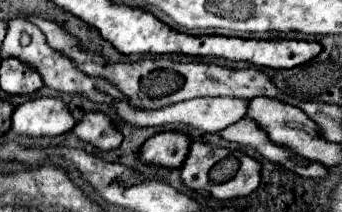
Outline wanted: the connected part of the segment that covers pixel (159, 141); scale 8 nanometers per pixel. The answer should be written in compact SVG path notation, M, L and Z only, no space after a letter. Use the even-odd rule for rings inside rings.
M164 131L150 137L140 151L144 163L156 163L164 167L180 167L188 155L192 139L186 133Z

